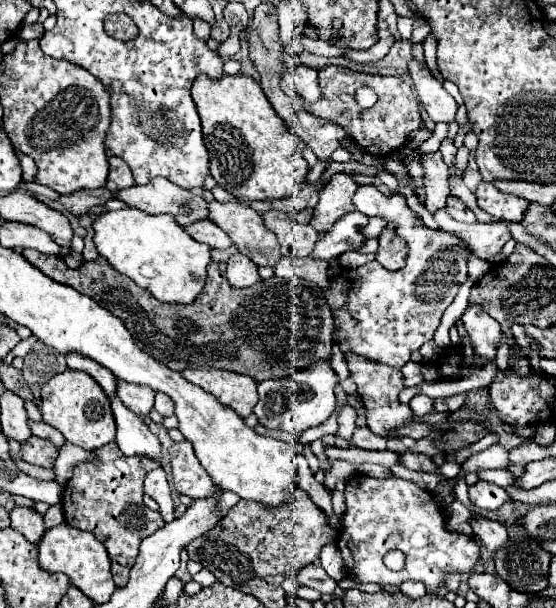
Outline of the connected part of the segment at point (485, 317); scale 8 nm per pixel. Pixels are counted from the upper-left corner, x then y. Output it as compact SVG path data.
M470 304L462 314L462 322L464 322L464 328L466 328L468 336L470 336L470 342L472 342L474 350L486 362L494 360L498 340L500 340L498 322L486 310L482 310L480 304Z

